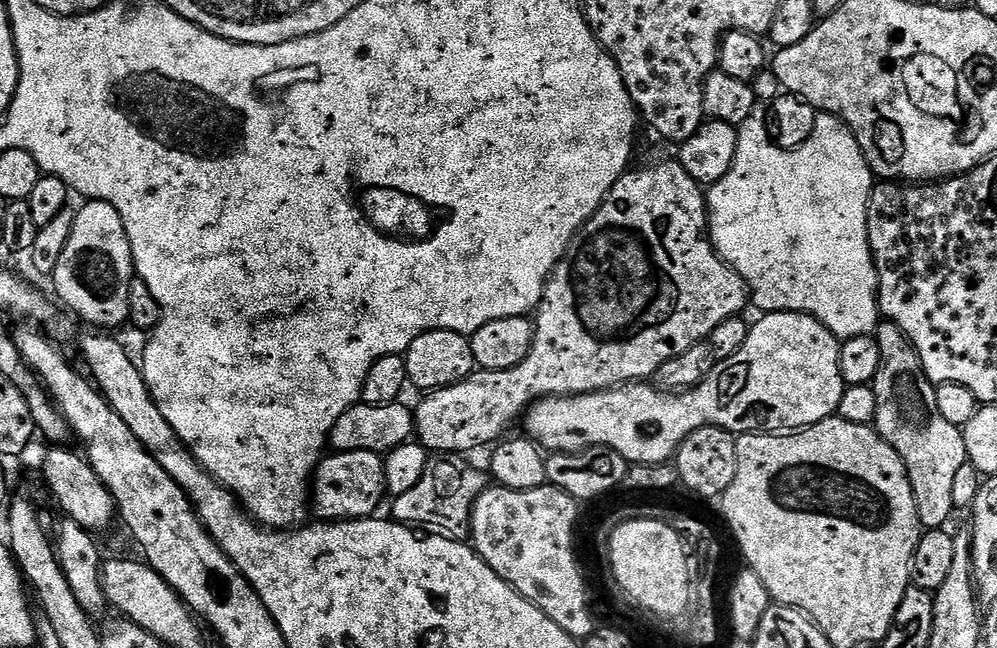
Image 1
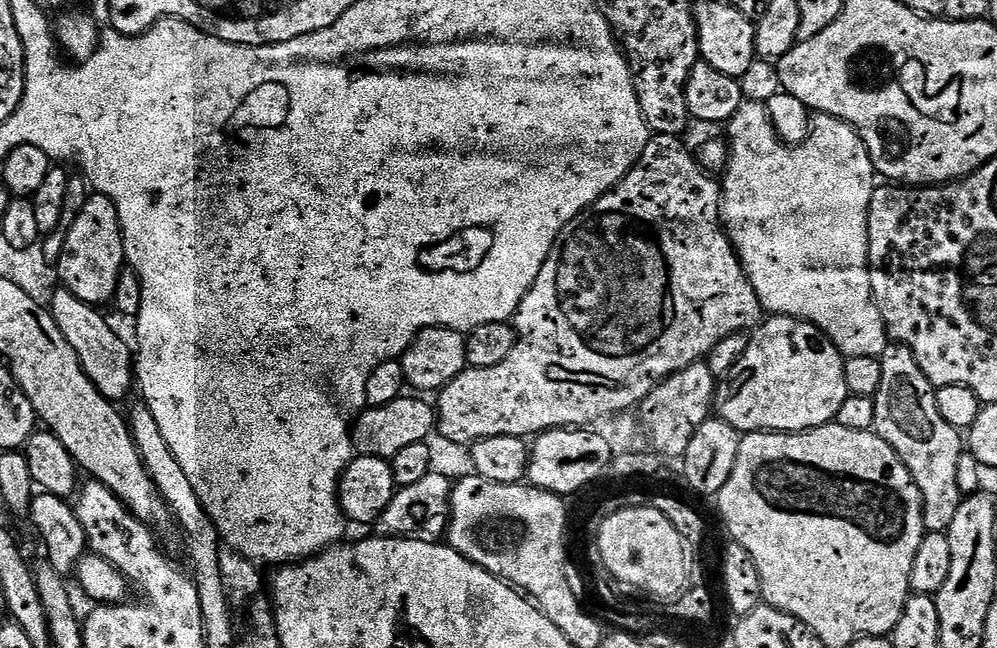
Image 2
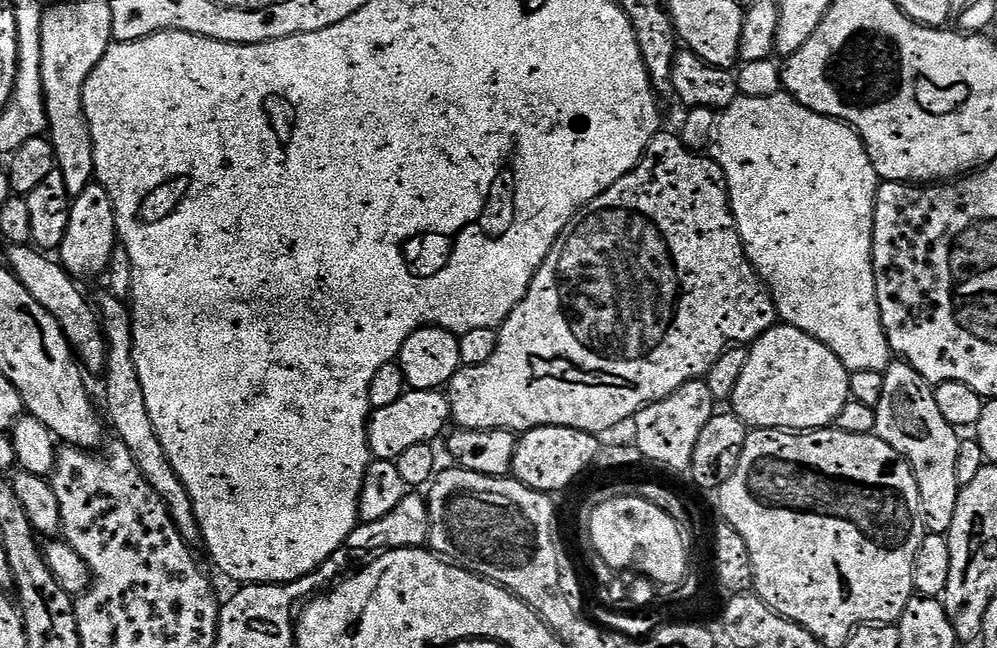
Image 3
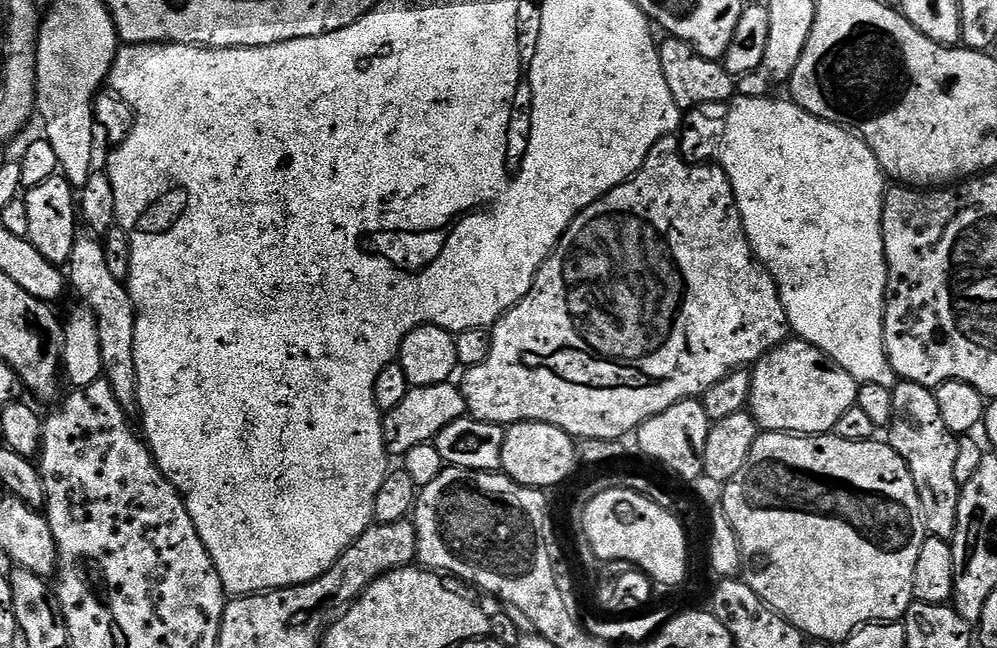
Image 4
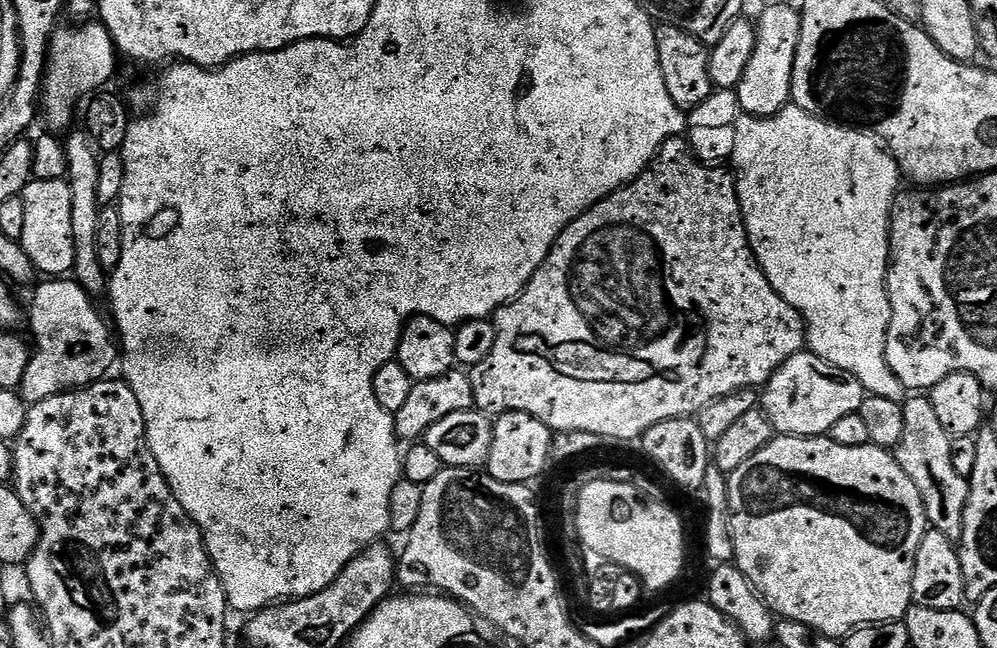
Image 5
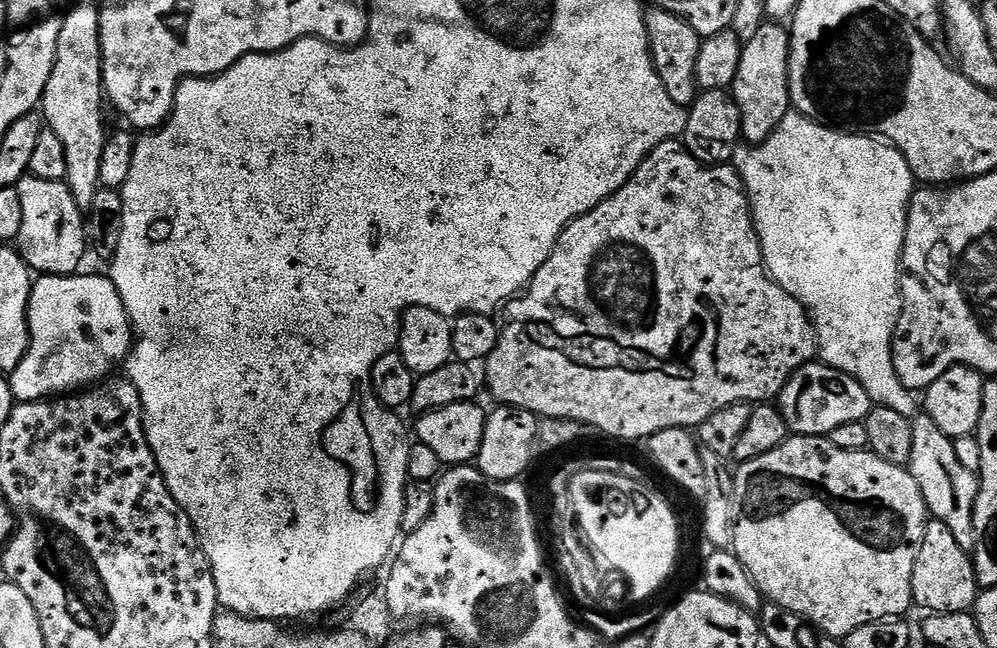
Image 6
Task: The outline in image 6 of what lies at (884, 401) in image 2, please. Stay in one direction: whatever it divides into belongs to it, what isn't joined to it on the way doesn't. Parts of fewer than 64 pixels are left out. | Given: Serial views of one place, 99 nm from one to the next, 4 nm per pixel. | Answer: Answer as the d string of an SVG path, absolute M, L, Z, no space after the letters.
M920 414L912 420L914 446L910 450L907 469L912 473L918 490L926 502L931 519L943 522L950 529L950 534L958 541L958 546L969 554L976 551L976 531L974 530L975 502L978 498L980 482L977 473L966 470L952 445L953 437L942 434L934 426L934 418Z

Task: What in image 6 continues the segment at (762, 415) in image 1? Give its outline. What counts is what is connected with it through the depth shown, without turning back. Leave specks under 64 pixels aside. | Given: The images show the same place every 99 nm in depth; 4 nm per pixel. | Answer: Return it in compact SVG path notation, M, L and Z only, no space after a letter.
M813 362L800 368L786 382L778 397L778 407L788 423L789 433L797 436L831 437L838 426L863 422L874 405L862 386L850 374Z

